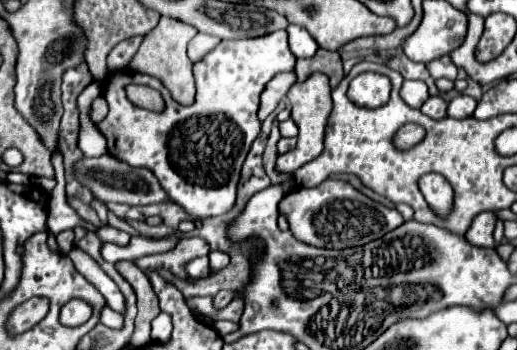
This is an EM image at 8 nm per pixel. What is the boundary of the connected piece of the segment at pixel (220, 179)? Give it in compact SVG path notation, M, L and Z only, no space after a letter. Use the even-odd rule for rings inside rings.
M283 29L253 39L221 41L193 65L197 95L193 105L187 107L173 101L171 93L155 77L135 71L113 71L103 89L109 113L95 127L107 139L109 155L131 167L151 169L167 197L175 205L181 205L191 217L205 219L221 215L235 203L241 165L261 131L257 117L259 95L277 73L293 71L295 61L287 43L287 31ZM127 81L157 89L165 99L165 109L155 113L133 105L125 95Z

